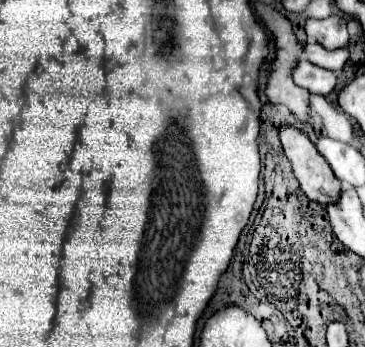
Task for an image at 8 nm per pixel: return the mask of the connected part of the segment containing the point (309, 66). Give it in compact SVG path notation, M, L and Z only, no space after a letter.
M300 59L298 67L294 71L294 83L298 87L308 89L310 93L320 93L320 95L328 95L332 93L332 89L336 87L336 73L322 69L314 63L310 63L308 59Z

